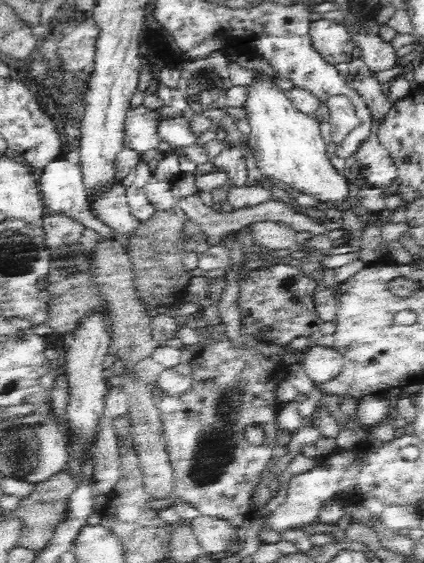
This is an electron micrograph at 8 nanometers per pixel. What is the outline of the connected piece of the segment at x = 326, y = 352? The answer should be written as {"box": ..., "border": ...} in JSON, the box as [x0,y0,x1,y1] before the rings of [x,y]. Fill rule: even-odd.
{"box":[301,345,345,386],"border":[[[314,345],[305,353],[301,365],[318,386],[334,380],[342,372],[345,359],[333,347]]]}

